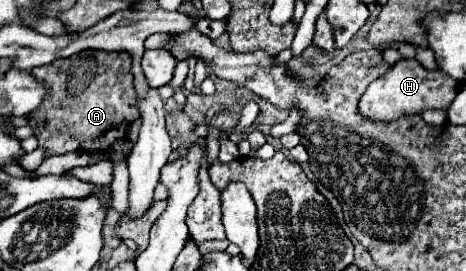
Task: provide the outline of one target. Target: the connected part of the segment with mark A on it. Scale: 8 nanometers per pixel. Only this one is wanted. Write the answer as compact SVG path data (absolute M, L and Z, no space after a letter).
M83 50L83 54L73 54L71 58L61 58L59 62L33 68L31 74L49 88L49 96L37 110L31 112L31 124L39 122L35 136L39 138L39 146L47 148L47 156L77 152L77 150L87 150L87 152L107 150L115 140L125 138L127 126L139 118L137 96L133 90L131 56L127 52Z

